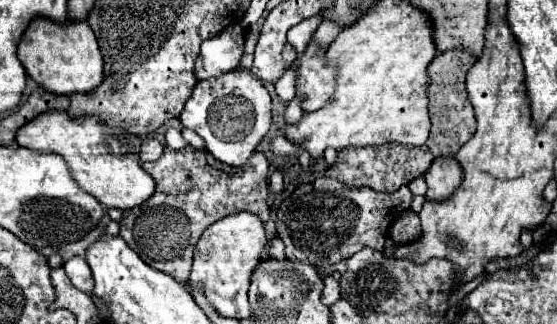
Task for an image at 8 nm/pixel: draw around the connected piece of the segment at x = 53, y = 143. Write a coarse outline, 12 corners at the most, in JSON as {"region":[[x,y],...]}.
{"region":[[65,110],[29,120],[17,144],[61,154],[107,208],[131,210],[155,184],[141,138]]}

